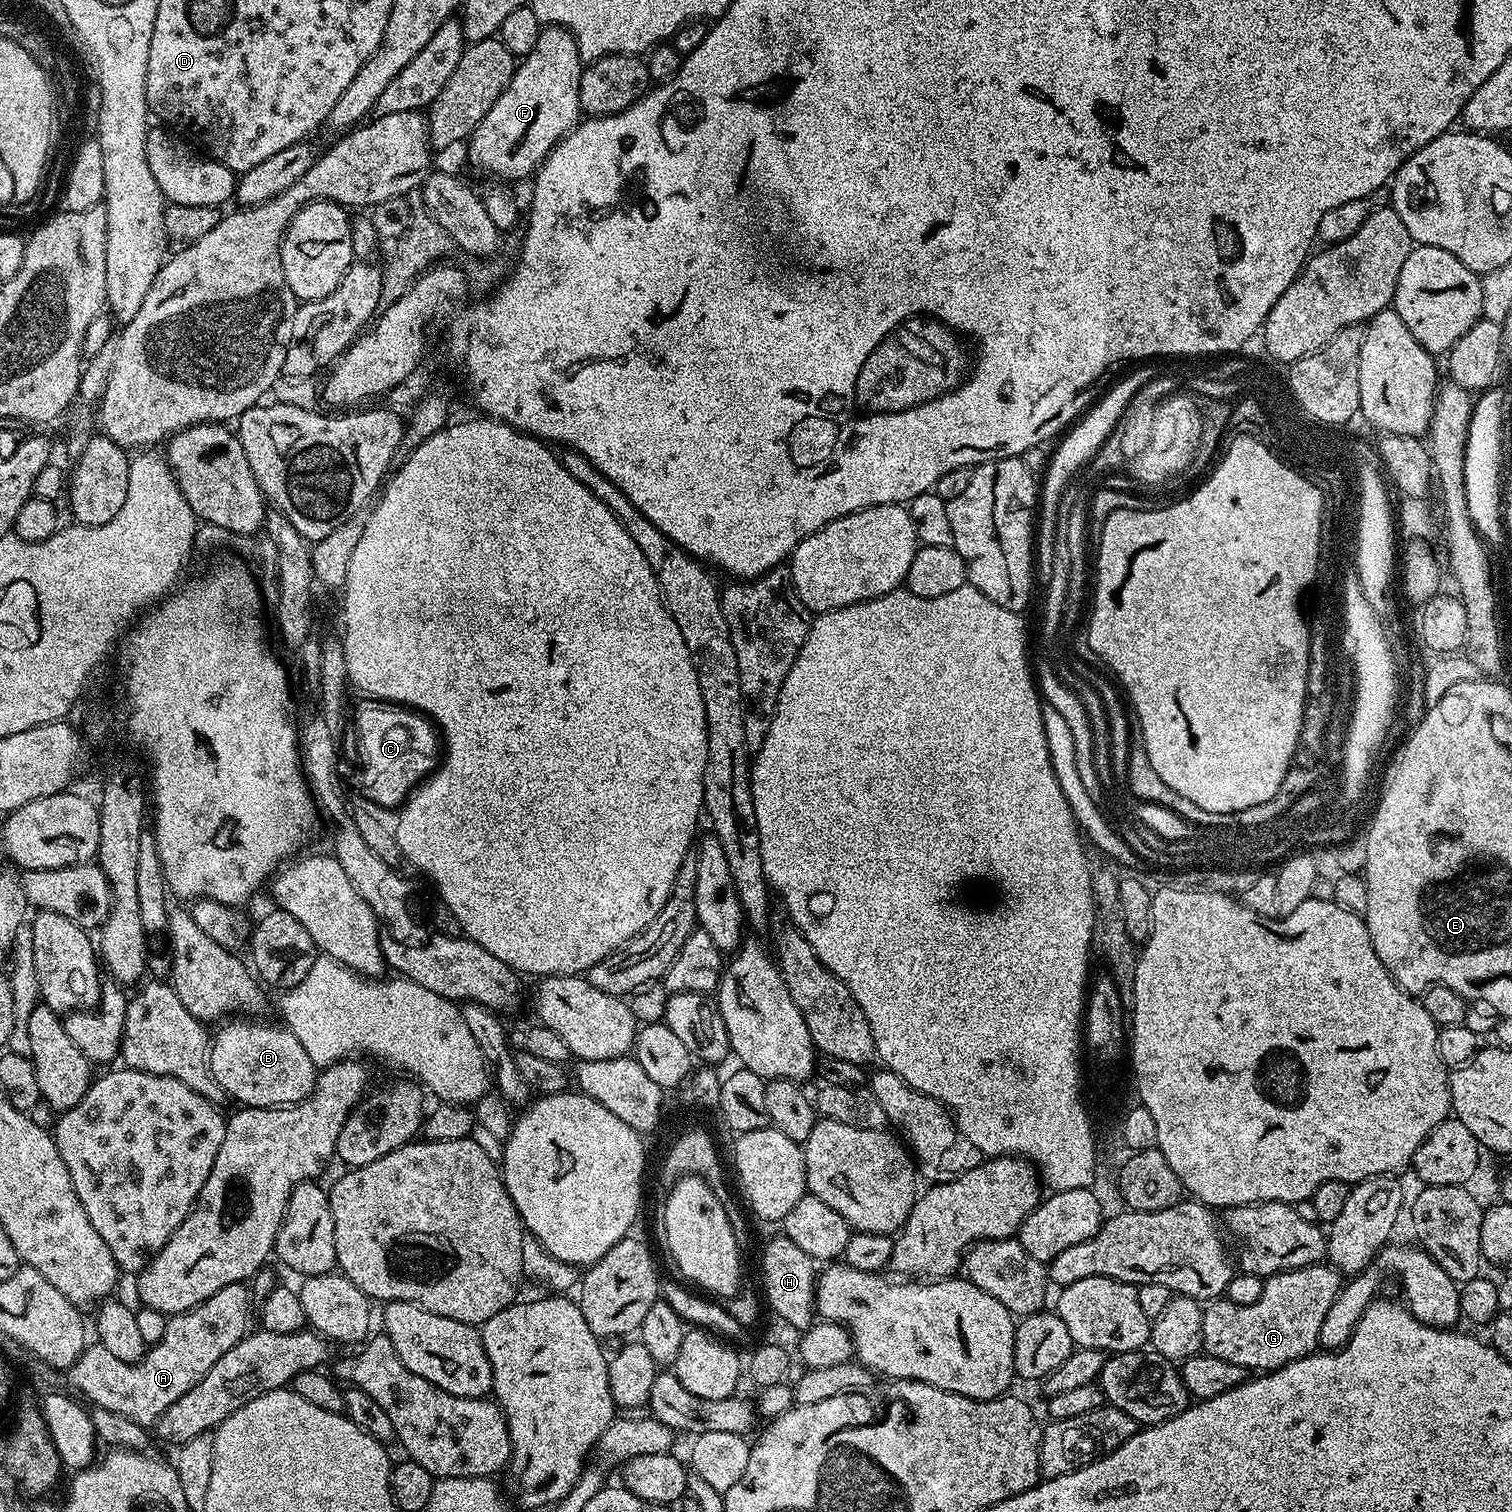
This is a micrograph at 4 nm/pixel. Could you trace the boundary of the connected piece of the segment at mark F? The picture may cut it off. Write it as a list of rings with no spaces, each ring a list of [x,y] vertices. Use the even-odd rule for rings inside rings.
[[[555,26],[541,27],[534,50],[517,63],[510,86],[502,90],[502,98],[490,106],[490,114],[482,118],[467,141],[473,166],[480,172],[489,172],[500,182],[527,181],[555,144],[581,119],[578,98],[581,71],[582,61],[572,33]]]

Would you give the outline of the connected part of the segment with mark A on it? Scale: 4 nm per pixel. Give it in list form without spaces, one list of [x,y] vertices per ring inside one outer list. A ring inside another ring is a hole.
[[[247,1283],[222,1286],[218,1294],[206,1298],[198,1307],[171,1317],[162,1342],[151,1345],[136,1364],[121,1362],[106,1350],[106,1346],[92,1342],[67,1369],[66,1376],[89,1400],[89,1405],[114,1410],[114,1414],[126,1414],[135,1424],[155,1425],[166,1406],[178,1402],[182,1394],[198,1386],[198,1382],[206,1378],[210,1366],[249,1331],[248,1311],[251,1308],[253,1311],[254,1300]]]

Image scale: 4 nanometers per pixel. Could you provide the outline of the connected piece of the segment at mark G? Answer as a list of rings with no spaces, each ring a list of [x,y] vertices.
[[[1321,1262],[1267,1277],[1264,1281],[1262,1298],[1258,1298],[1258,1302],[1250,1302],[1250,1306],[1238,1306],[1227,1298],[1217,1298],[1203,1309],[1201,1318],[1203,1351],[1226,1362],[1238,1362],[1238,1366],[1249,1370],[1281,1368],[1298,1358],[1313,1355],[1319,1345],[1322,1322],[1325,1321],[1326,1314],[1329,1313],[1330,1306],[1333,1305],[1341,1287],[1341,1273],[1331,1264]]]

